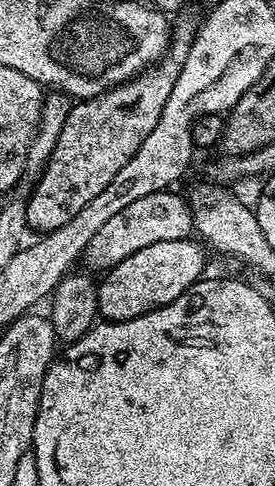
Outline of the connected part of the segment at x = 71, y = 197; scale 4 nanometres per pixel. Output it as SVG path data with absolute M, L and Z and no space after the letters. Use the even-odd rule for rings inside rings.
M176 25L169 43L171 62L160 60L137 77L130 78L128 82L123 82L112 90L106 90L95 98L79 100L72 105L69 116L61 128L61 136L57 136L57 148L53 148L53 156L49 156L49 164L39 175L31 196L27 199L27 224L32 231L46 232L61 228L61 224L69 224L69 220L73 220L73 216L77 216L81 208L85 208L85 204L89 204L89 200L93 200L93 196L97 196L97 192L101 192L101 188L105 188L105 184L109 184L109 180L113 180L113 176L117 176L117 172L121 172L121 168L129 164L129 160L133 160L145 136L149 136L157 120L161 120L161 108L165 108L165 100L169 100L169 92L173 92L173 84L177 84L177 76L185 64L185 56L189 56L195 31L194 25Z

